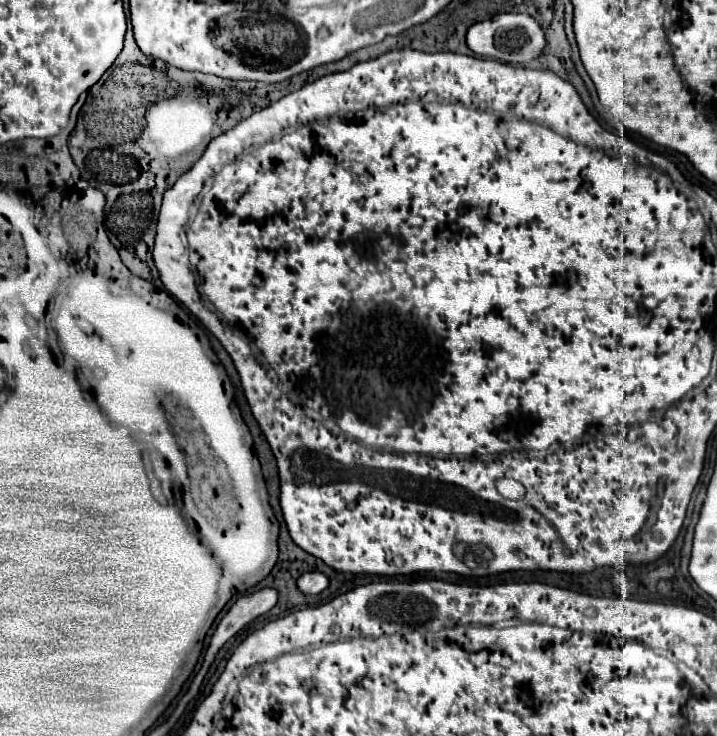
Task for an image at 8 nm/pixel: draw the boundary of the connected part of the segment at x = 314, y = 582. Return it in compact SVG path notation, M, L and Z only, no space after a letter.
M307 572L297 580L297 588L301 594L319 594L327 586L329 586L329 580L321 572Z

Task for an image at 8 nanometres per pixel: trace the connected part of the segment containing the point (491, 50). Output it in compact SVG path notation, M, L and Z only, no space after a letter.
M497 14L495 18L475 22L467 30L467 46L483 58L495 58L507 64L525 64L541 54L545 36L541 26L529 14Z

